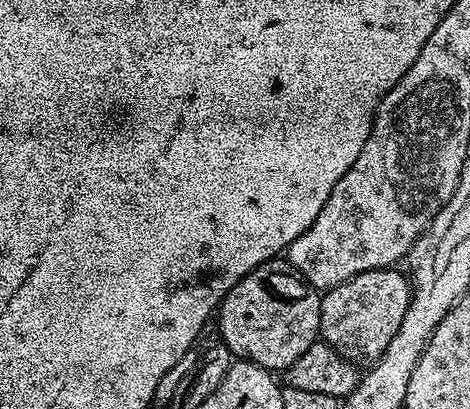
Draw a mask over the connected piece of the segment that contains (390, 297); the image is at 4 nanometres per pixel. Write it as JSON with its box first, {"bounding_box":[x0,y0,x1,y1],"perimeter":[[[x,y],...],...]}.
{"bounding_box":[320,268,412,367],"perimeter":[[[399,268],[371,269],[365,273],[354,275],[346,283],[327,290],[320,298],[320,336],[324,344],[334,347],[342,359],[357,367],[371,366],[386,351],[390,339],[398,332],[402,323],[402,315],[406,315],[406,307],[412,298],[412,286],[409,278],[399,273]]]}

